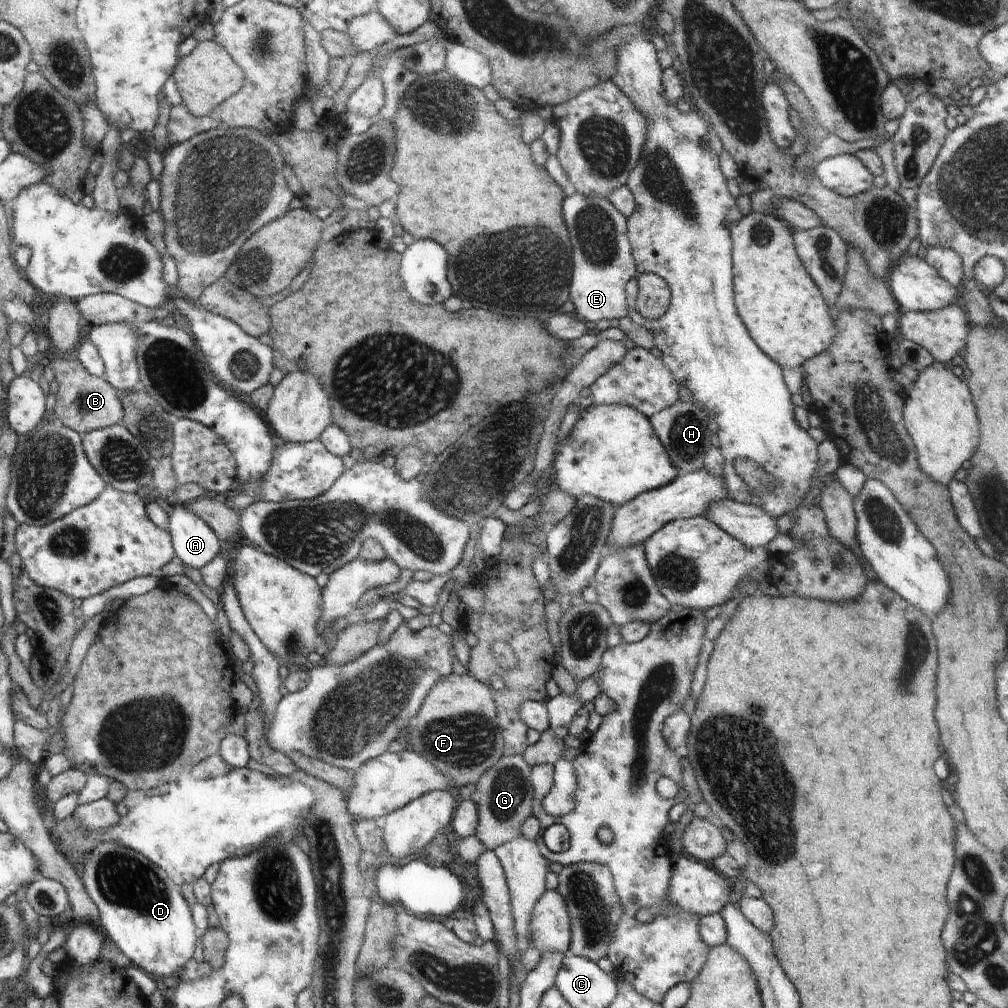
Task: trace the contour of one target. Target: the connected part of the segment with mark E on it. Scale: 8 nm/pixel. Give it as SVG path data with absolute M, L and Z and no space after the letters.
M573 191L566 195L561 210L573 253L573 278L569 285L569 300L574 305L574 313L582 321L593 323L626 317L629 307L625 289L627 283L638 274L627 236L627 218L606 197L588 197Z

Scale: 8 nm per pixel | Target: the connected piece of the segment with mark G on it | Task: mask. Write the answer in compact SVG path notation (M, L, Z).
M503 755L477 781L470 798L477 807L478 827L475 838L488 851L521 835L521 827L533 810L533 787L530 784L531 768L522 755Z

